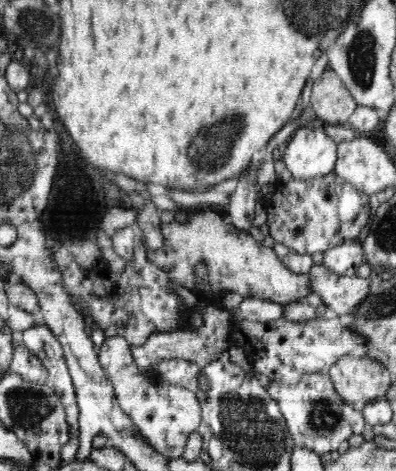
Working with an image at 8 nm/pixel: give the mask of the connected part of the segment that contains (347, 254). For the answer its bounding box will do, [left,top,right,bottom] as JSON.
[323,238,365,276]

